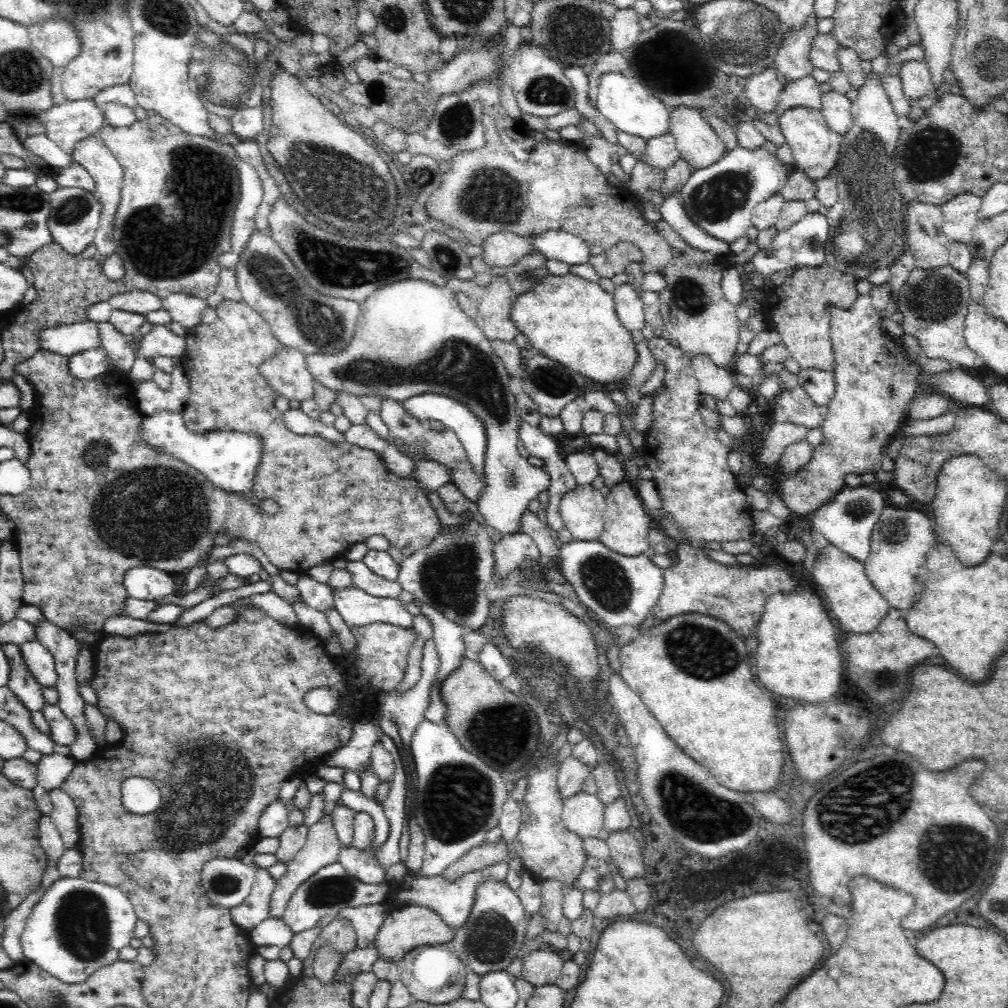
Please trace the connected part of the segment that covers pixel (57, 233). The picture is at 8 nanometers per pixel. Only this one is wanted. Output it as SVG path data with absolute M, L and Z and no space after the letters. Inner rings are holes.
M58 187L49 194L49 199L51 211L47 223L53 242L58 243L69 254L81 254L89 244L93 244L102 208L100 201L91 192L80 187Z

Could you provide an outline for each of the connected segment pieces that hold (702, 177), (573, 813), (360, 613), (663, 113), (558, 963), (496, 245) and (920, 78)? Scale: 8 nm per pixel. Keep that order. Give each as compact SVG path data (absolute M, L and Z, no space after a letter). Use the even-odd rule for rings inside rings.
M740 146L727 151L718 162L691 173L680 190L685 216L692 219L709 236L732 244L746 236L751 225L754 207L763 200L780 193L790 176L787 164L763 148L746 150Z
M580 791L563 802L561 819L569 832L580 838L596 838L604 828L604 812L598 796Z
M353 584L333 593L335 609L350 628L377 622L413 628L414 616L398 599L374 598Z
M610 71L604 72L598 83L596 108L615 126L615 129L644 140L671 133L671 109L659 101L658 96L648 92L648 88L640 84L636 78L626 78L622 74Z
M532 950L522 955L522 978L536 986L555 984L560 976L563 960L558 952L550 950Z
M508 231L491 234L481 246L481 257L490 268L512 266L523 256L536 252L528 238Z
M908 60L900 66L904 94L915 104L932 89L931 74L925 61Z

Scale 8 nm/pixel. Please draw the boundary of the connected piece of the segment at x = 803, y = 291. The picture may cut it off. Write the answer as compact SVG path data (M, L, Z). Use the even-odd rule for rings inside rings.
M825 262L817 267L796 267L796 271L783 284L765 293L760 302L760 312L769 323L769 328L780 333L781 344L788 349L801 370L818 368L833 371L834 352L830 340L832 310L847 309L858 296L858 280L849 274L828 266Z

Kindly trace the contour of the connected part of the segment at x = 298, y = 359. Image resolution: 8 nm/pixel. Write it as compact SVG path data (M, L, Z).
M283 346L274 357L267 359L259 367L259 371L278 395L286 396L289 401L297 400L302 403L304 400L314 399L314 379L307 370L305 359L306 355L302 352Z

